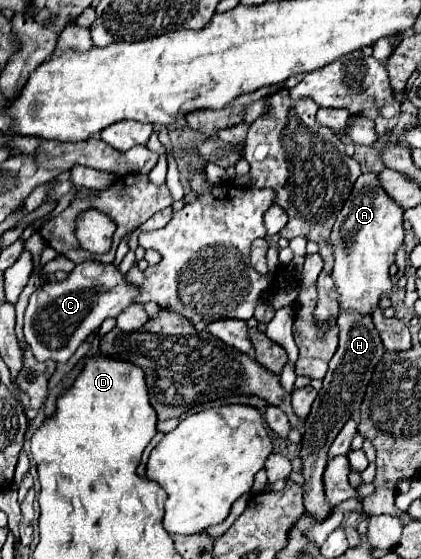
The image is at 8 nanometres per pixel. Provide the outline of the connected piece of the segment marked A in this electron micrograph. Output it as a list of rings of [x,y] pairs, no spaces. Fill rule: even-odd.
[[[361,175],[353,191],[339,211],[331,229],[331,245],[335,255],[333,283],[339,293],[339,307],[343,311],[359,311],[371,315],[379,307],[381,297],[391,295],[393,281],[389,267],[395,263],[395,255],[403,245],[403,209],[393,203],[381,189],[375,175]]]

